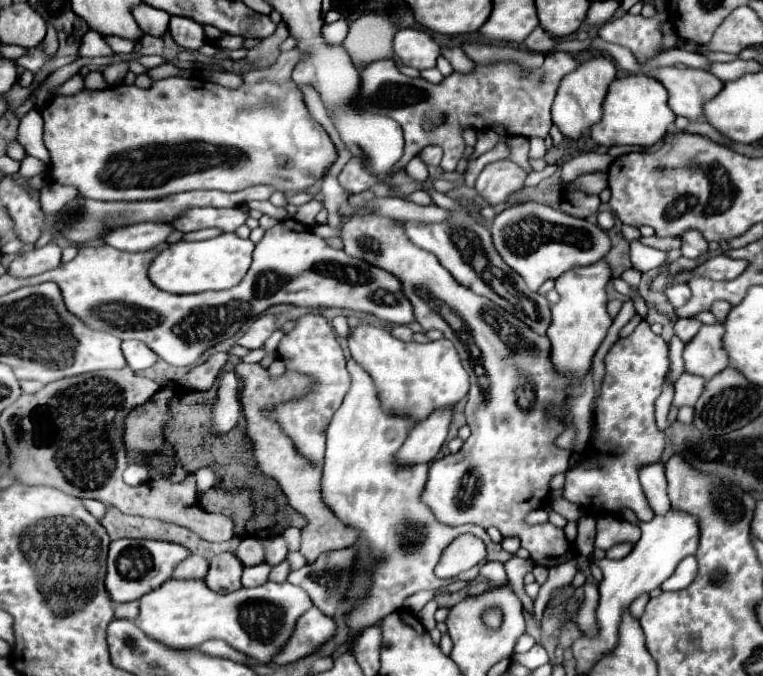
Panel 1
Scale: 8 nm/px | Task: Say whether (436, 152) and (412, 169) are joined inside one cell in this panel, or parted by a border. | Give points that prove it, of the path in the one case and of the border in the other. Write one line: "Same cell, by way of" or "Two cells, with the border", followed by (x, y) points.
Two cells, with the border (417, 155), (418, 157), (420, 157), (420, 159), (422, 159), (422, 161), (424, 161), (424, 163), (426, 163), (426, 165), (428, 165), (431, 168)

